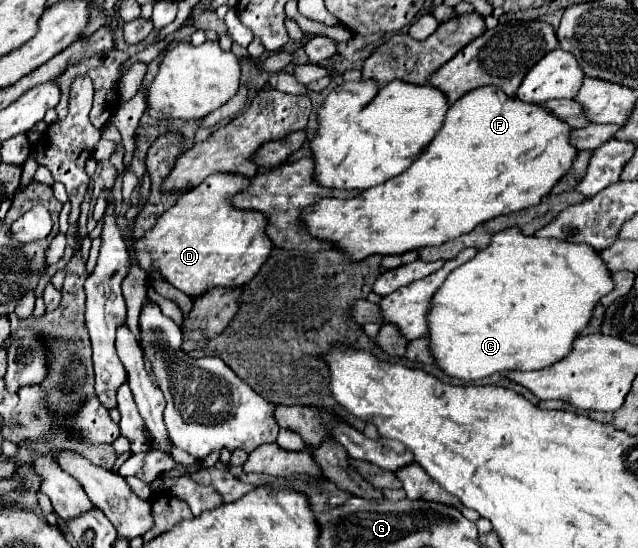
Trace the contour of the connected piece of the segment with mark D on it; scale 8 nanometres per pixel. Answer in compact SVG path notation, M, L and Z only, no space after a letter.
M214 174L208 176L200 186L190 188L168 212L164 212L158 218L158 224L144 234L142 240L136 240L136 258L140 266L150 274L152 268L160 268L164 280L174 284L178 290L200 296L210 288L224 286L224 288L236 288L248 284L262 268L262 264L270 258L272 250L270 240L262 236L262 228L266 228L266 220L258 216L258 212L238 212L238 208L230 208L230 196L236 196L236 192L242 192L250 184L250 178L234 174Z

